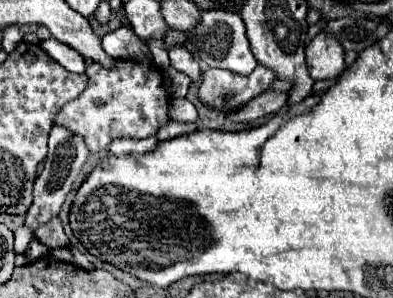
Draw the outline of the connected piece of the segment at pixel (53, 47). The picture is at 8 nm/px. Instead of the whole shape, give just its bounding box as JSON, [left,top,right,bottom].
[40,38,86,74]

